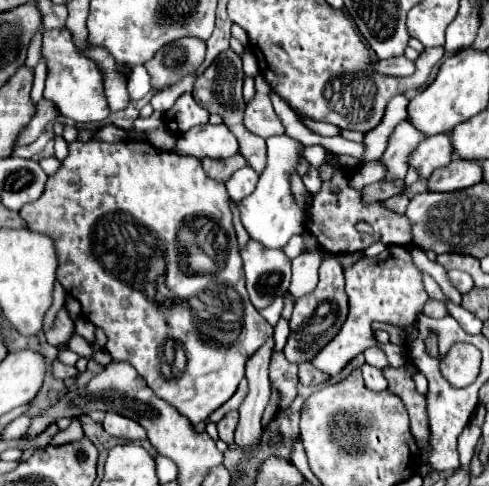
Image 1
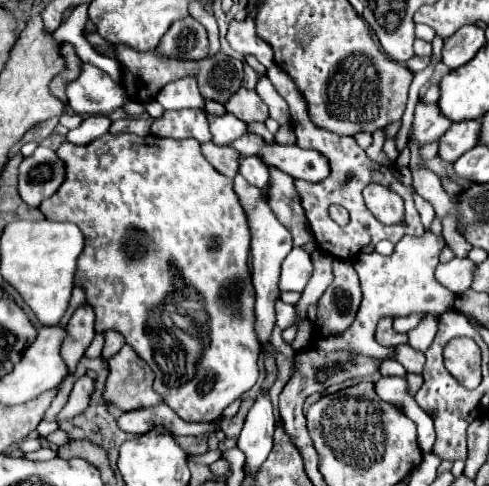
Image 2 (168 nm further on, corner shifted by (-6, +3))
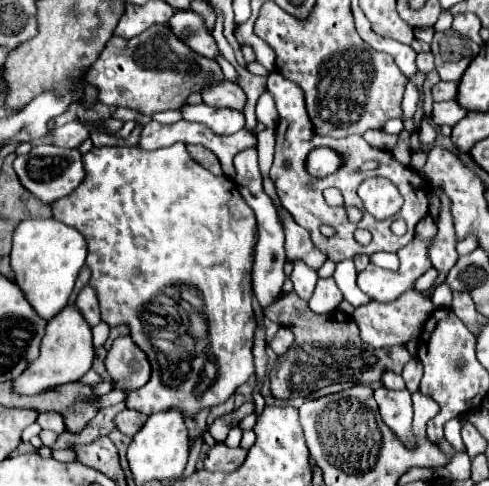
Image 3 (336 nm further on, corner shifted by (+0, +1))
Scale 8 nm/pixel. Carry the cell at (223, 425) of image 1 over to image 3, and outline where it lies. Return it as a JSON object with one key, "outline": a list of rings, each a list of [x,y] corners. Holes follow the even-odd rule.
{"outline":[[[252,401],[244,403],[242,407],[234,409],[234,411],[232,411],[232,413],[228,413],[228,415],[218,417],[218,419],[208,427],[208,431],[210,431],[210,435],[212,435],[216,441],[224,441],[224,439],[226,439],[226,435],[228,435],[228,431],[230,431],[230,429],[240,421],[240,419],[244,419],[244,417],[246,417],[246,415],[250,415],[250,413],[254,413]]]}

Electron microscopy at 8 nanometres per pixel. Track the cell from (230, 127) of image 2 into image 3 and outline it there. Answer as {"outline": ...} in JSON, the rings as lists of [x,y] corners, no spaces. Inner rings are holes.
{"outline":[[[204,103],[184,105],[182,115],[186,121],[196,121],[210,127],[216,135],[232,135],[244,127],[244,113],[232,109],[214,109]]]}

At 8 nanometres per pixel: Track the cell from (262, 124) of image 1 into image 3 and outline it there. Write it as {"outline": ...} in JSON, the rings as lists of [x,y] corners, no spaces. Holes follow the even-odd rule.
{"outline":[[[230,81],[214,83],[212,87],[206,87],[204,91],[200,91],[200,95],[202,95],[202,101],[210,107],[230,107],[230,109],[242,111],[246,103],[244,91]]]}

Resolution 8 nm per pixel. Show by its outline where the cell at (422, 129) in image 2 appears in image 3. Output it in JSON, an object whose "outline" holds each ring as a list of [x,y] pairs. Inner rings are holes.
{"outline":[[[458,101],[434,103],[434,123],[436,125],[456,125],[468,111],[458,105]]]}

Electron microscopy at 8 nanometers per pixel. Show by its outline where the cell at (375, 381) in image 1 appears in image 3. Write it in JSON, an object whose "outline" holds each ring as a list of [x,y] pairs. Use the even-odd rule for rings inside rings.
{"outline":[[[378,387],[374,391],[374,399],[378,403],[382,421],[392,429],[392,433],[406,447],[416,447],[416,435],[412,433],[412,399],[410,391],[390,391],[386,387]]]}

